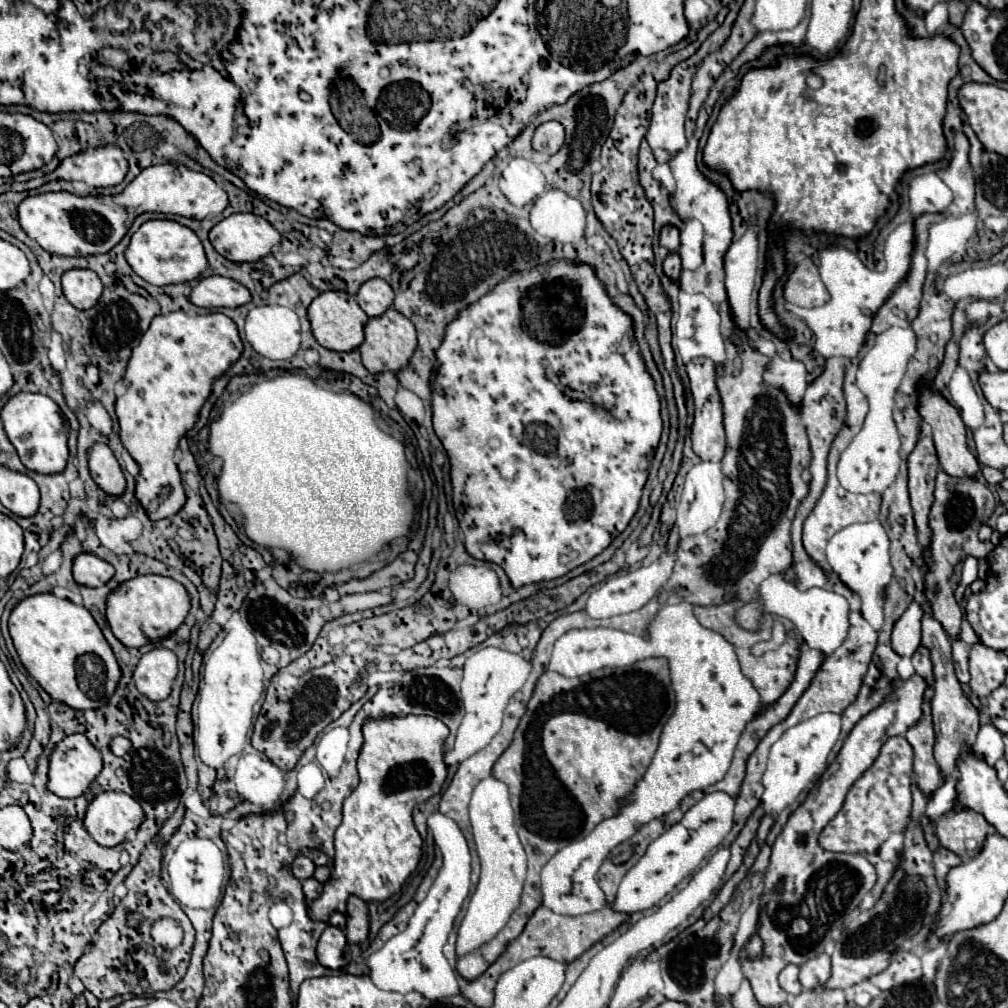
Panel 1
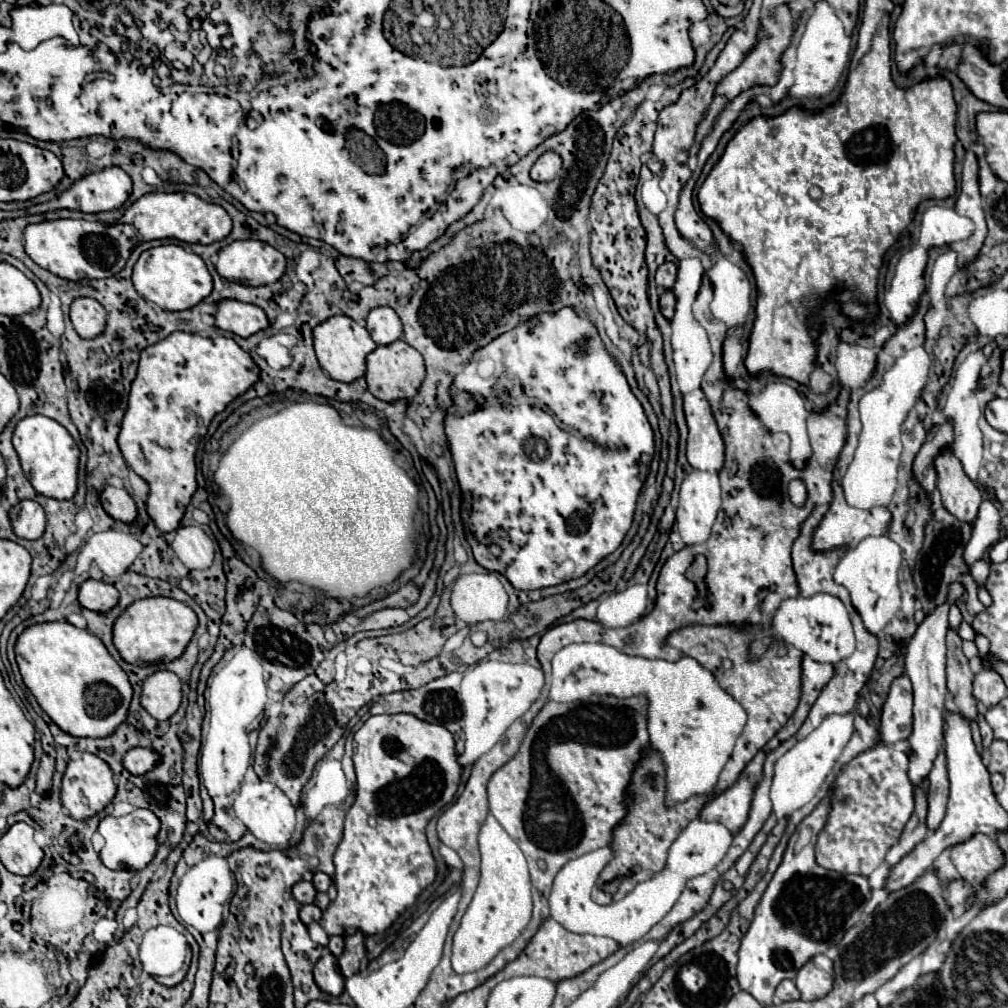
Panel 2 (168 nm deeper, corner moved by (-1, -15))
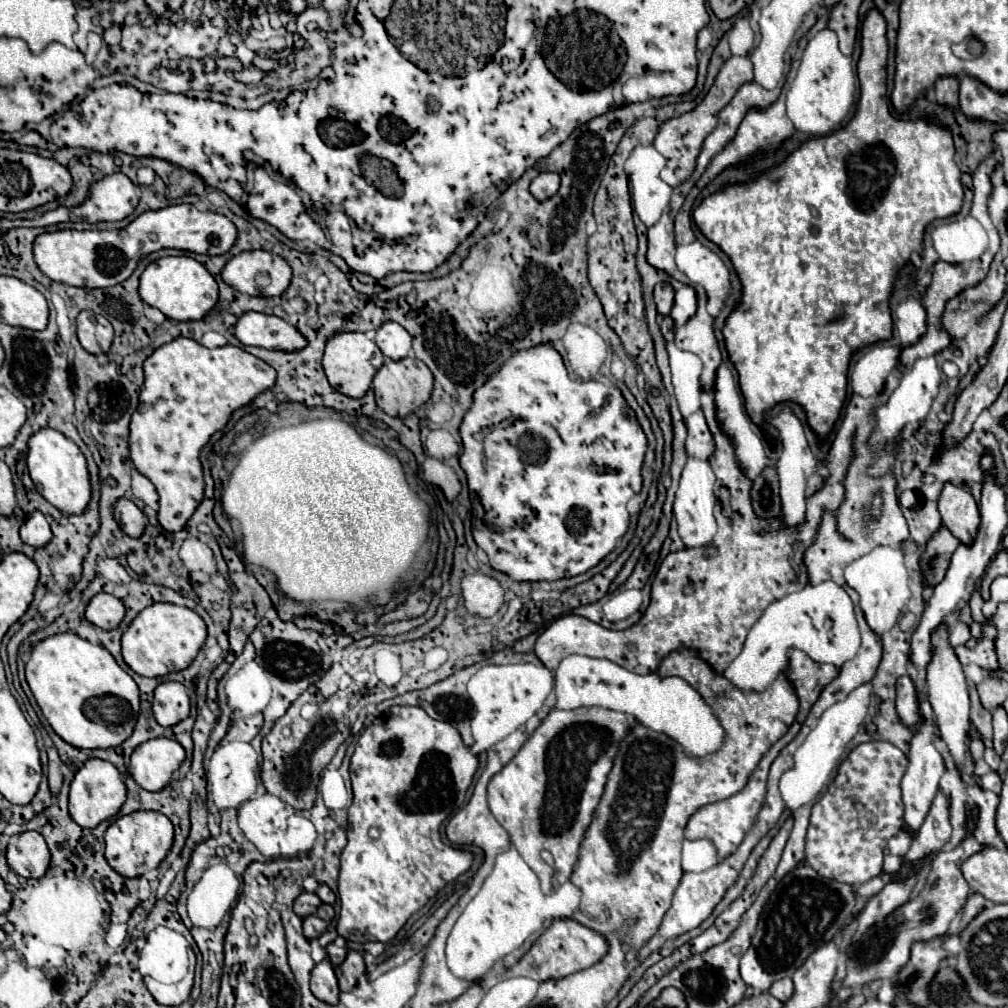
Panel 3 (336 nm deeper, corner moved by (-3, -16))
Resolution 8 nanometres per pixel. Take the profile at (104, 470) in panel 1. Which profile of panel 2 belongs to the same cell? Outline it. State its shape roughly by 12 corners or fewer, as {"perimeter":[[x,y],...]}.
{"perimeter":[[111,485],[101,505],[115,521],[133,523],[135,501],[125,489]]}

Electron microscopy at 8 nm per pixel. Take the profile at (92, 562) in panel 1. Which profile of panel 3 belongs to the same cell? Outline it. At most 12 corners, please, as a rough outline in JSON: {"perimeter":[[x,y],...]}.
{"perimeter":[[95,594],[85,616],[103,630],[119,626],[123,602],[113,594]]}

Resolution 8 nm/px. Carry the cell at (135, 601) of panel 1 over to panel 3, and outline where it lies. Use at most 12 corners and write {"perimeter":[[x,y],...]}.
{"perimeter":[[157,602],[123,632],[141,676],[187,668],[207,638],[201,616]]}

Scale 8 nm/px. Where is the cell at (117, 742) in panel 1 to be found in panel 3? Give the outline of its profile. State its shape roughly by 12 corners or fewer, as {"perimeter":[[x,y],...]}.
{"perimeter":[[169,738],[139,744],[133,780],[151,792],[169,784],[185,750]]}

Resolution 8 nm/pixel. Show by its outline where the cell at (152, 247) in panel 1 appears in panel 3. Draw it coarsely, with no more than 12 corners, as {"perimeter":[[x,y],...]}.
{"perimeter":[[191,256],[151,262],[139,296],[171,320],[201,320],[217,282]]}

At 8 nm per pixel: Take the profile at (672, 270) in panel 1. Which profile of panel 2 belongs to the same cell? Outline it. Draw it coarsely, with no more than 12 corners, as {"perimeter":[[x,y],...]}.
{"perimeter":[[663,291],[659,305],[667,321],[675,313],[675,295]]}

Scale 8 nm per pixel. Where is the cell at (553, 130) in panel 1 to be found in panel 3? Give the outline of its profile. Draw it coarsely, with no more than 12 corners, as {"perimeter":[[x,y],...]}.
{"perimeter":[[541,172],[529,190],[545,200],[559,190],[555,172]]}

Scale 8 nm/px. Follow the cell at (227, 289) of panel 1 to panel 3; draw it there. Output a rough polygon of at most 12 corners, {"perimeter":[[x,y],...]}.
{"perimeter":[[245,312],[233,326],[245,346],[299,350],[307,342],[277,316]]}

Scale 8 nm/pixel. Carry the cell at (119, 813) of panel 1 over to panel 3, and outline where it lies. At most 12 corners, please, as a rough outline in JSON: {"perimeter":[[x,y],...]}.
{"perimeter":[[155,810],[117,818],[105,858],[125,878],[157,868],[173,844]]}

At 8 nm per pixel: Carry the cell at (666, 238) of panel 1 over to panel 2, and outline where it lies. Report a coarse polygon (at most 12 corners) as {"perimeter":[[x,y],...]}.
{"perimeter":[[663,263],[655,273],[657,287],[671,289],[675,263]]}

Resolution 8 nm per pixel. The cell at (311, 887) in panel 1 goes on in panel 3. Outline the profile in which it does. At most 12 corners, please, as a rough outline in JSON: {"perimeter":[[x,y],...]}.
{"perimeter":[[317,914],[303,918],[303,934],[319,938],[325,932],[325,920]]}

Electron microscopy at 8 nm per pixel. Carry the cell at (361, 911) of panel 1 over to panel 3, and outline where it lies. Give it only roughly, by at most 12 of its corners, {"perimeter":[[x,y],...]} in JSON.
{"perimeter":[[349,950],[335,968],[339,988],[351,990],[365,974],[361,952]]}

